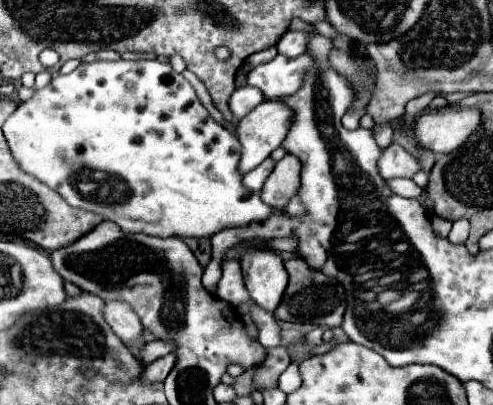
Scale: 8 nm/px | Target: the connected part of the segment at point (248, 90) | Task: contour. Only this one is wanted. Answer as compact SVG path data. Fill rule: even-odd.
M241 86L241 88L237 88L233 94L231 94L231 98L229 98L229 110L233 112L233 116L237 116L237 118L243 118L243 116L247 116L257 104L261 104L263 102L263 96L261 96L261 92L257 90L257 88L253 88L253 86Z

